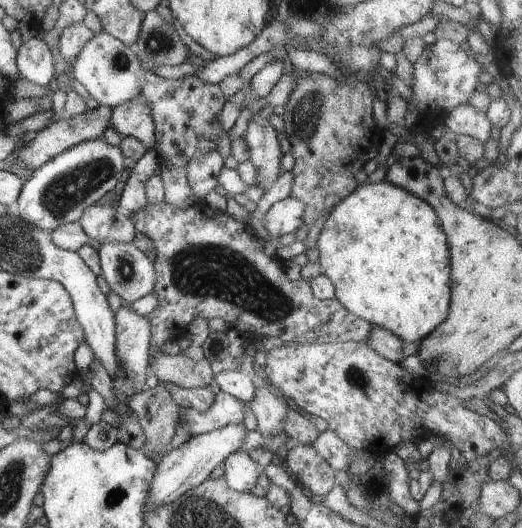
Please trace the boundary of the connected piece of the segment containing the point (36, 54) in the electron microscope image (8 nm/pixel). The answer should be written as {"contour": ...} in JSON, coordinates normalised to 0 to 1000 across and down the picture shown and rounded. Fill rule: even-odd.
{"contour":[[[65,70],[42,81],[31,97],[31,125],[40,146],[59,157],[94,163],[102,146],[117,146],[105,134],[105,112],[98,91],[75,70]]]}

